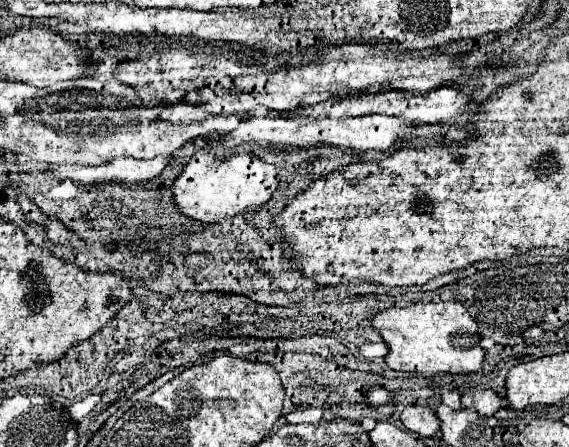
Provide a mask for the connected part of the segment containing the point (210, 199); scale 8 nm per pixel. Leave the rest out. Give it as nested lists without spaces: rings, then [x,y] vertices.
[[[212,152],[194,154],[184,170],[172,184],[172,194],[178,210],[198,222],[214,224],[228,216],[236,216],[252,206],[266,204],[278,188],[278,172],[272,164],[266,164],[246,152],[232,154],[226,160],[218,160]]]

